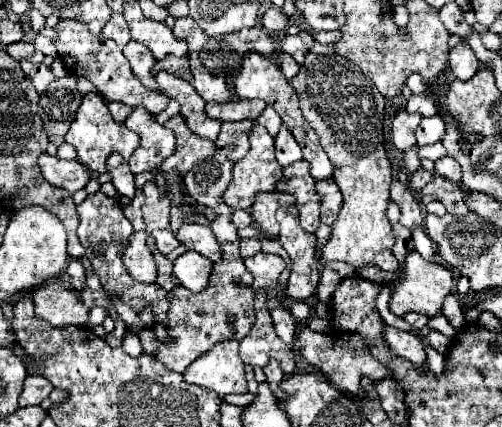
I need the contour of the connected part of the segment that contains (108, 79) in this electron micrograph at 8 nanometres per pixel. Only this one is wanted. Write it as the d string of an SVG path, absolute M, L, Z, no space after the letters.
M74 19L60 21L54 27L54 31L56 31L54 45L56 45L58 55L60 55L62 63L64 63L64 67L68 69L68 73L74 73L74 75L80 75L80 77L86 77L88 81L92 81L96 85L96 89L108 101L124 103L124 105L130 105L130 107L144 107L150 113L160 113L160 111L166 109L168 97L140 85L140 81L132 75L130 65L128 65L126 57L122 55L120 47L112 39L94 37L88 31L86 25L82 25L80 21L74 21Z

